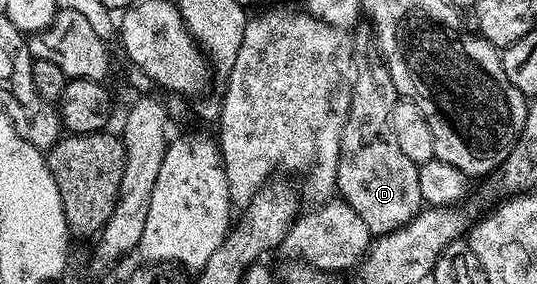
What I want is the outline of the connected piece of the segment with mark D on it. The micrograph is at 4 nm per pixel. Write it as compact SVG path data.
M362 24L352 33L356 72L348 119L340 135L336 189L341 200L358 212L370 230L381 235L408 224L422 212L424 202L420 195L418 166L400 151L396 135L392 135L392 107L396 107L400 99L398 92L389 68L372 52L371 26Z

